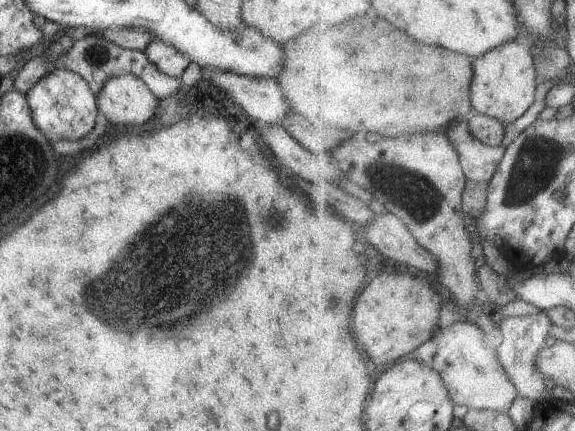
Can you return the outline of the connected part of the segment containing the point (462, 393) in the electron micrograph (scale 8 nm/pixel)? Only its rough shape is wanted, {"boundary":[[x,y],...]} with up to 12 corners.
{"boundary":[[474,321],[437,331],[456,405],[511,411],[520,390]]}

